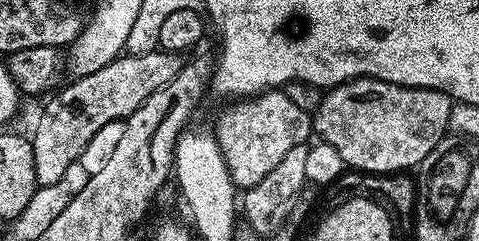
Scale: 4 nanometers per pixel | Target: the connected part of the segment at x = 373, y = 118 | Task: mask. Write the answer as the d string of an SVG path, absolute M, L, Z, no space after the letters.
M355 77L352 81L330 86L324 93L327 94L320 99L319 106L313 109L314 132L318 140L337 147L337 155L341 155L344 166L351 171L390 175L414 170L448 132L453 98L436 89L418 89L376 77Z

